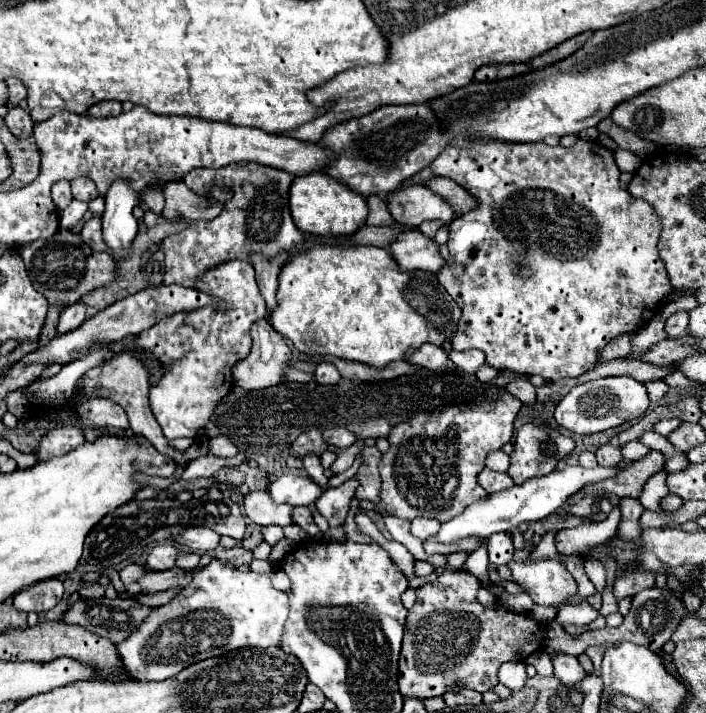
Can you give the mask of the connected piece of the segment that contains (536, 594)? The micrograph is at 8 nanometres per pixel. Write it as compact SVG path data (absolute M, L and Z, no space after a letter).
M543 560L537 564L509 562L513 580L533 598L535 604L553 606L559 610L569 596L577 592L575 578L557 560Z

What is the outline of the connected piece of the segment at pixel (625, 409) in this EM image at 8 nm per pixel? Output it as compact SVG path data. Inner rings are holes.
M609 376L575 386L569 394L565 394L555 408L555 420L561 428L575 434L595 434L637 420L647 412L647 408L649 396L643 382L633 380L631 376Z

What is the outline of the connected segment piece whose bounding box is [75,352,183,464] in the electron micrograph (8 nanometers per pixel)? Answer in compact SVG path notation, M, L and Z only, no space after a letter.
M129 352L117 354L117 356L113 356L113 360L109 360L109 364L101 364L101 368L91 368L89 372L85 372L85 376L81 376L81 384L77 384L77 388L75 388L75 396L101 396L101 398L109 398L115 404L119 404L127 412L131 430L135 434L143 434L161 454L171 456L181 464L183 454L179 450L173 450L167 444L167 438L163 436L161 426L157 424L157 420L149 408L147 392L149 392L147 368L137 358L133 358Z

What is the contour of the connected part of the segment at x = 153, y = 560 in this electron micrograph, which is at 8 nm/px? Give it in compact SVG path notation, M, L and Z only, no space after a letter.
M165 542L165 544L157 544L151 554L147 556L147 566L155 572L161 572L161 570L169 570L175 566L175 560L177 560L177 554L179 554L179 548Z

